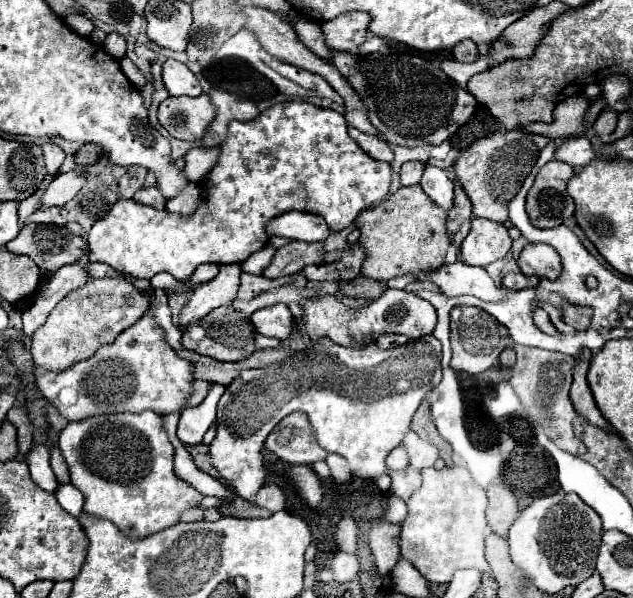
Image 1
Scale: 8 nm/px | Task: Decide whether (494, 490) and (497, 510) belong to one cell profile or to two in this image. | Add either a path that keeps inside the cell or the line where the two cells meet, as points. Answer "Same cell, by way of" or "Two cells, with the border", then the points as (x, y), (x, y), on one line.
Same cell, by way of (495, 500)

